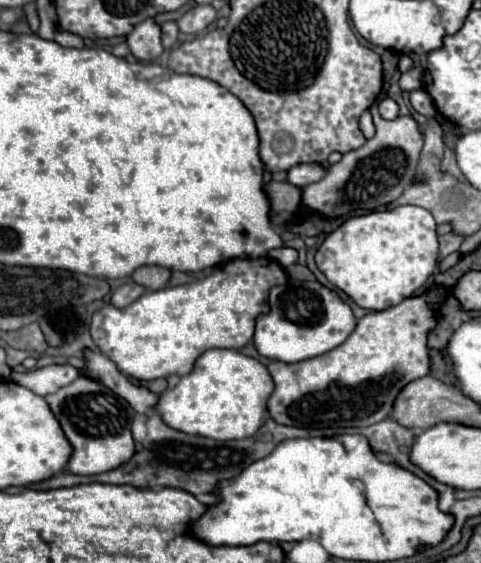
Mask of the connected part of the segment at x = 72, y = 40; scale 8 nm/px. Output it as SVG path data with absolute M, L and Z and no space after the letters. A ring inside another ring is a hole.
M58 31L58 33L54 35L54 39L56 39L60 45L64 45L64 47L82 47L82 45L84 45L84 41L82 41L80 35L74 35L74 33L68 33L68 31Z

